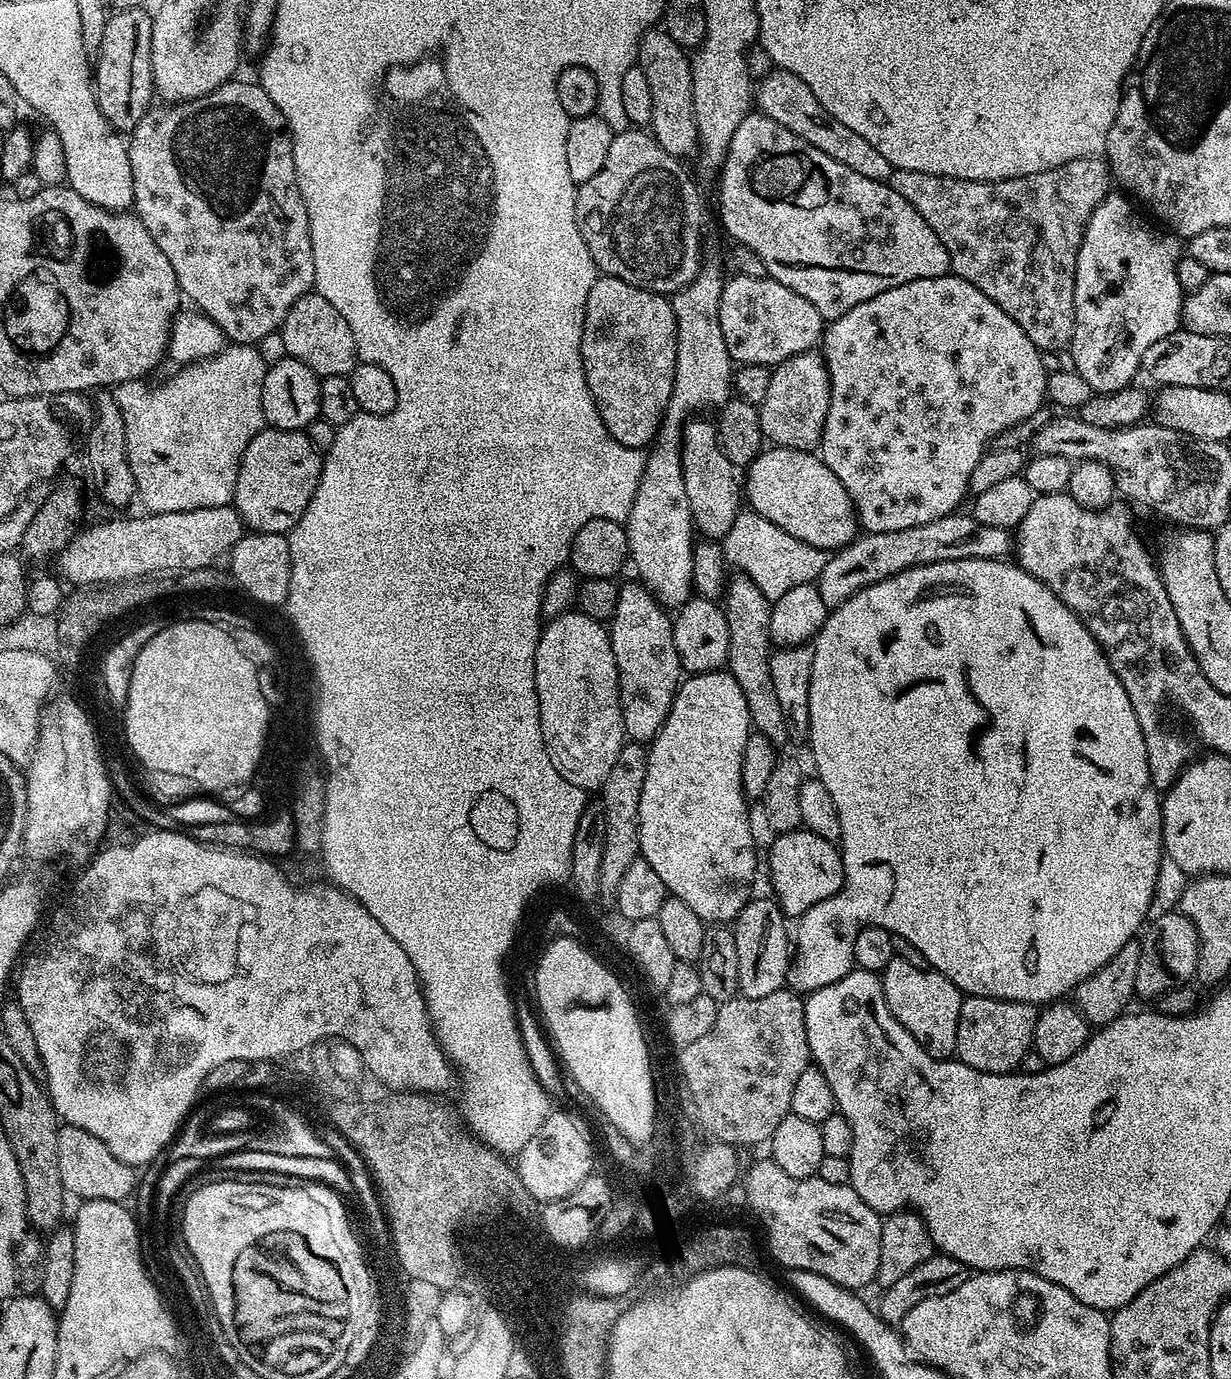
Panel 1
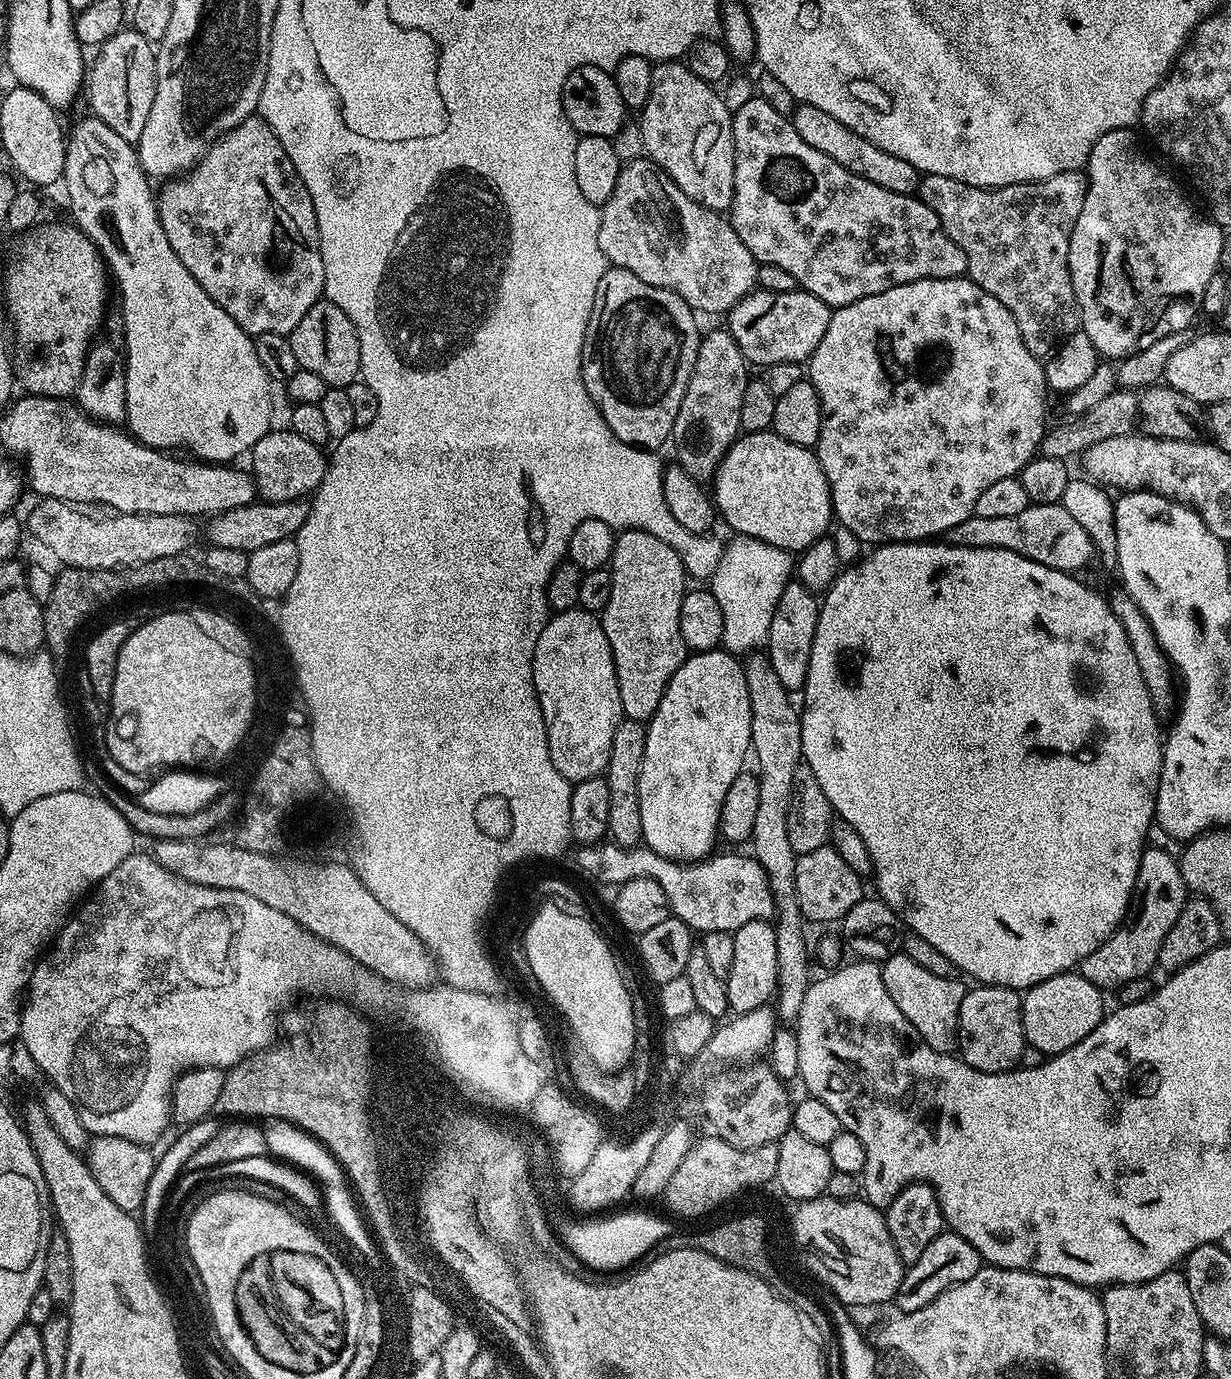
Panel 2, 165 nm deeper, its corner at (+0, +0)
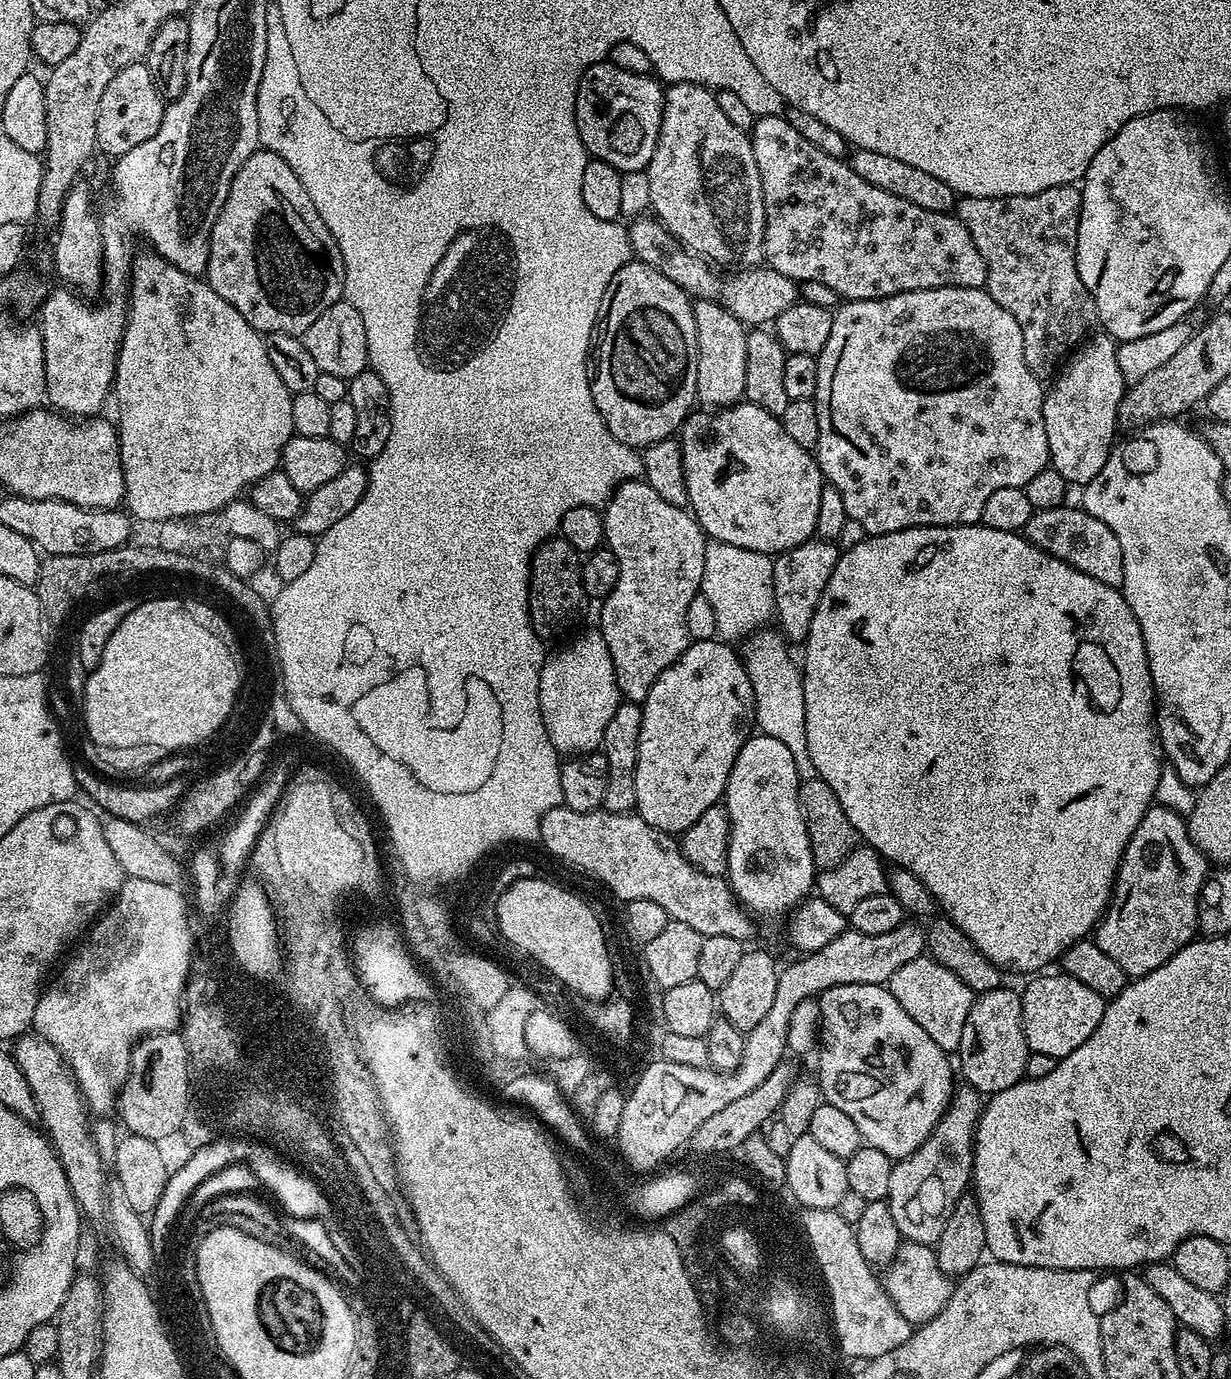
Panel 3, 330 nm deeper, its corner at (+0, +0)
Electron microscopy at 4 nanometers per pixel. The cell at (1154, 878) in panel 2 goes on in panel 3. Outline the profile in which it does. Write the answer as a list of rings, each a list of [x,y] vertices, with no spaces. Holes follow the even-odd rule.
[[[1149,808],[1124,847],[1112,899],[1094,929],[1102,954],[1114,958],[1129,978],[1158,970],[1197,935],[1200,891],[1209,871],[1210,861],[1194,846],[1185,817],[1169,808]]]

